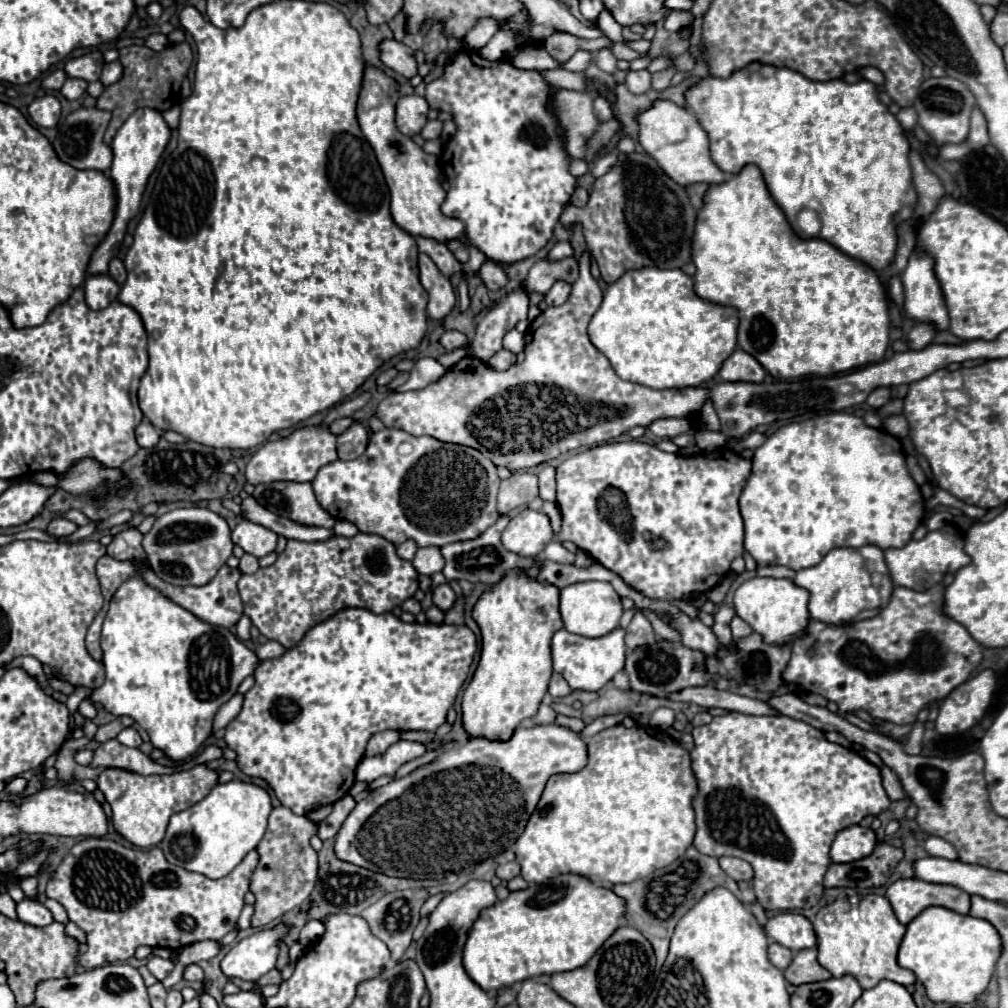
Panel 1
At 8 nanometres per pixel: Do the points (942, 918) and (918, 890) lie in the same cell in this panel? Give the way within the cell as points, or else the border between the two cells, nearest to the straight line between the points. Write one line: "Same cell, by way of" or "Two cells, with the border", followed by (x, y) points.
Two cells, with the border (906, 926), (921, 911), (932, 906), (946, 907), (961, 915), (969, 914)

